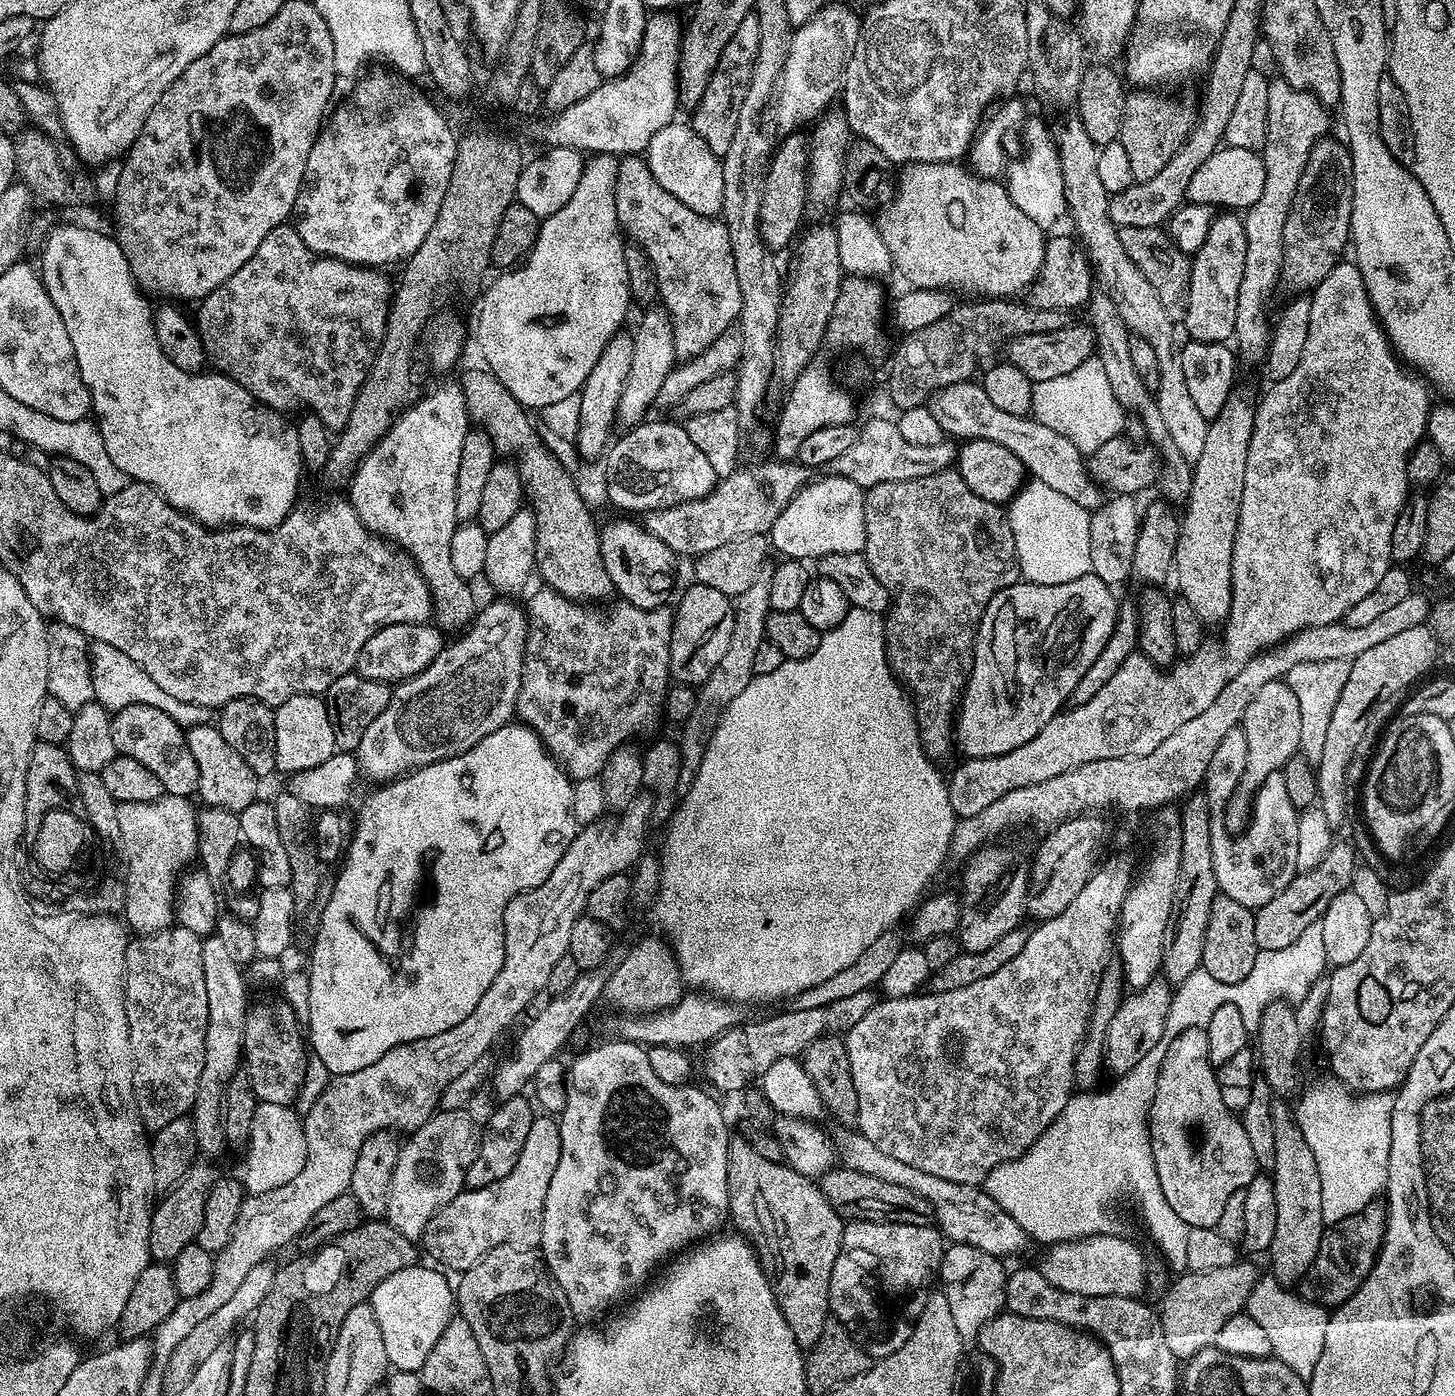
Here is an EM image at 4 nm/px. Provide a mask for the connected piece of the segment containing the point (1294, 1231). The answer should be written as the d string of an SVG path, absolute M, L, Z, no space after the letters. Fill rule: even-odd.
M1273 1103L1274 1114L1274 1166L1270 1170L1272 1185L1274 1186L1274 1198L1278 1202L1278 1223L1274 1230L1274 1242L1268 1247L1266 1259L1272 1263L1270 1274L1274 1279L1285 1286L1296 1286L1305 1279L1308 1271L1312 1269L1314 1258L1320 1249L1320 1243L1326 1231L1326 1225L1322 1216L1322 1178L1318 1178L1318 1162L1314 1162L1314 1153L1310 1151L1310 1145L1302 1134L1302 1126L1298 1126L1295 1111L1287 1108L1287 1103Z

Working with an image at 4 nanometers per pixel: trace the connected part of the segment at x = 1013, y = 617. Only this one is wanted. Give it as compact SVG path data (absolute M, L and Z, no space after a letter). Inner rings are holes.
M1089 573L1075 578L1073 581L1062 582L1061 585L1017 582L1009 588L998 590L994 594L994 598L990 598L980 619L980 624L976 627L976 640L972 644L972 666L968 669L968 681L964 684L963 692L960 693L958 711L954 716L954 744L957 749L961 748L965 752L963 755L967 759L990 758L998 754L1006 754L1010 750L1018 750L1018 746L1026 746L1026 742L1030 742L1030 738L1034 738L1034 734L1038 734L1042 730L1042 726L1046 726L1046 722L1050 722L1050 718L1057 716L1071 701L1074 686L1078 686L1078 682L1082 682L1082 675L1086 674L1091 663L1098 658L1108 644L1110 634L1113 633L1116 625L1120 602L1119 599L1116 600L1111 588L1113 587L1107 581Z

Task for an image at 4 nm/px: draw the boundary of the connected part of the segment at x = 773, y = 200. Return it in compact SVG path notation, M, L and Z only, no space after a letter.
M800 134L785 135L775 145L763 176L760 232L762 242L775 254L780 254L784 247L787 249L801 231L800 223L804 220L804 206L808 206L810 202L808 199L809 147L809 141L805 137L803 140Z

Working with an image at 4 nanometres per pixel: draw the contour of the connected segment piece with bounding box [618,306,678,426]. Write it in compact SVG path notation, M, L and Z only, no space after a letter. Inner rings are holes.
M652 306L643 314L640 325L634 331L636 342L636 353L634 354L634 366L630 366L630 378L624 387L624 393L620 399L620 410L618 413L621 421L625 420L625 425L635 426L649 415L648 411L660 398L662 382L673 370L678 357L674 350L674 330L667 312L663 307ZM645 415L645 416L644 416Z

